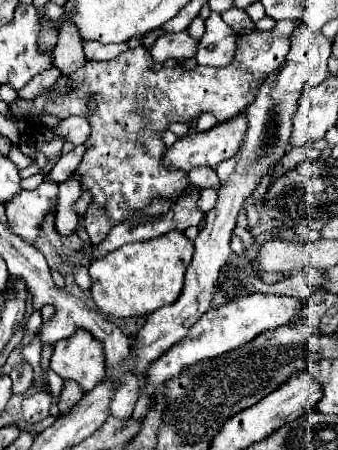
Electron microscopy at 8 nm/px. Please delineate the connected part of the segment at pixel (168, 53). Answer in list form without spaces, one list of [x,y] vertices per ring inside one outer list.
[[[178,31],[178,33],[168,33],[162,35],[152,47],[150,53],[154,61],[164,63],[166,59],[192,59],[196,55],[198,41],[194,37],[188,37],[188,31]]]

